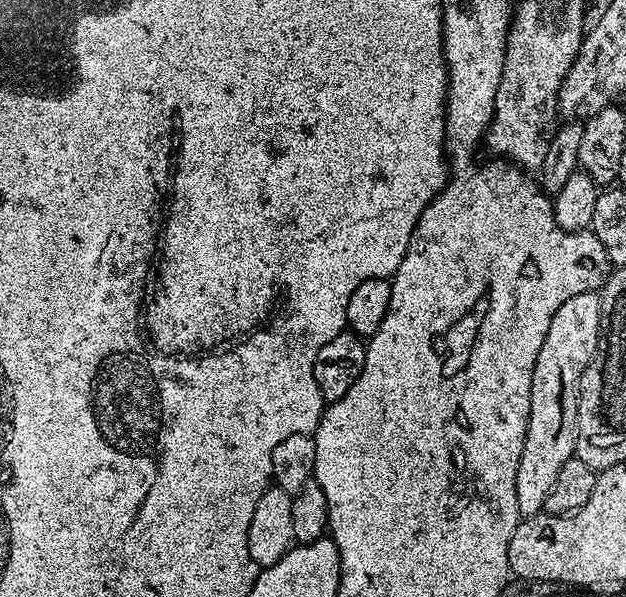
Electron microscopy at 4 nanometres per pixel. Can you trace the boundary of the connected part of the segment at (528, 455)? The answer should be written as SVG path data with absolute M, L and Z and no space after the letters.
M593 292L566 300L566 304L562 304L562 308L554 312L554 320L550 320L550 332L546 332L546 340L542 340L542 352L538 352L538 360L534 364L526 440L522 444L522 460L518 460L516 491L521 515L531 516L543 511L546 496L550 496L550 488L554 488L554 479L558 476L562 464L566 464L566 460L570 460L575 455L580 377L584 374L584 369L592 362L596 349L600 346L601 316L600 294Z

